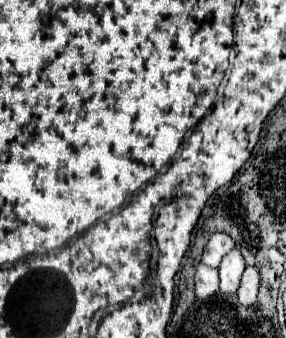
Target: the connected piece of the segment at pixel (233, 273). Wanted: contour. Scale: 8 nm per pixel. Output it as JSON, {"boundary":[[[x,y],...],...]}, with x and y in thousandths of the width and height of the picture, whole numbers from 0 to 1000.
{"boundary":[[[815,737],[794,760],[780,760],[780,772],[766,784],[773,867],[780,873],[815,873],[829,861],[850,802],[857,802],[857,766],[836,749],[836,737]]]}

